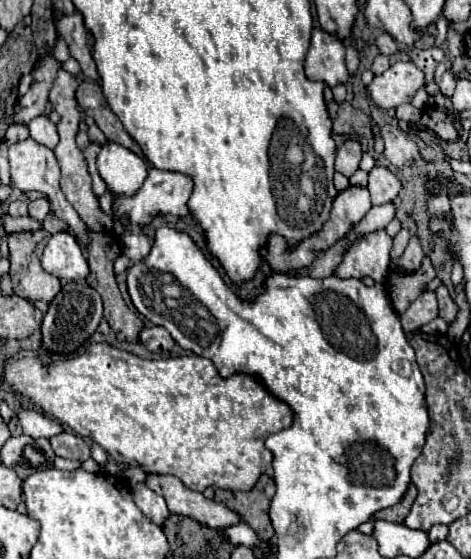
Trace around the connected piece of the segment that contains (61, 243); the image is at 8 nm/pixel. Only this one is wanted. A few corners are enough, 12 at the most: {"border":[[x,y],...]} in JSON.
{"border":[[52,234],[42,268],[60,280],[90,270],[76,238]]}

